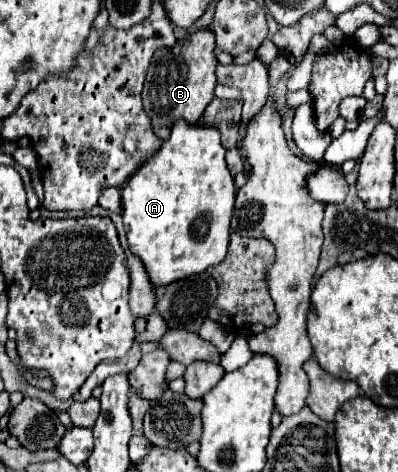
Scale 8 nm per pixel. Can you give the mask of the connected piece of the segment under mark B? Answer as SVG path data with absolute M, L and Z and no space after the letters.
M200 29L184 39L178 39L174 47L158 49L154 53L146 75L142 99L144 99L144 111L152 119L154 131L160 139L168 139L176 119L198 123L204 109L214 99L216 67L218 67L214 49L216 49L214 33L210 29Z

